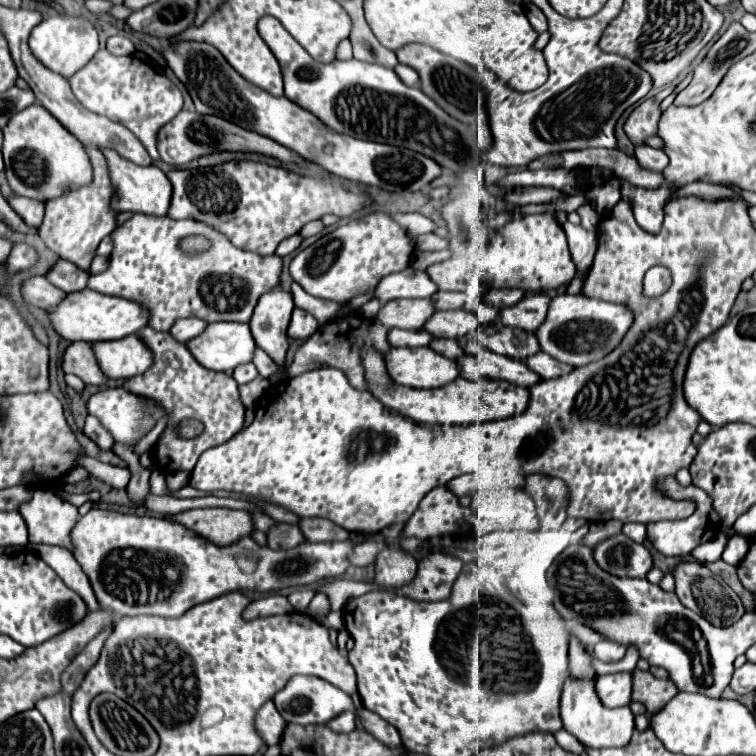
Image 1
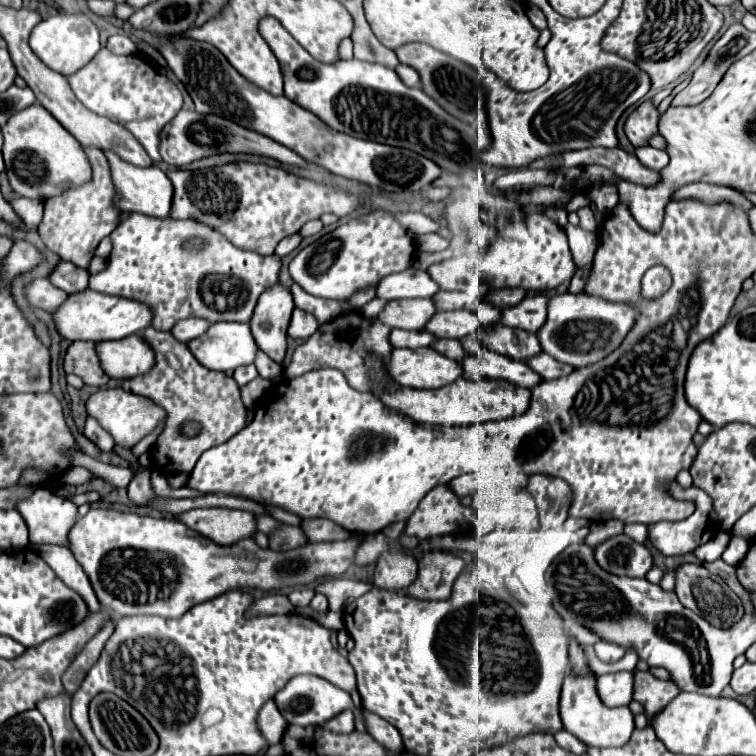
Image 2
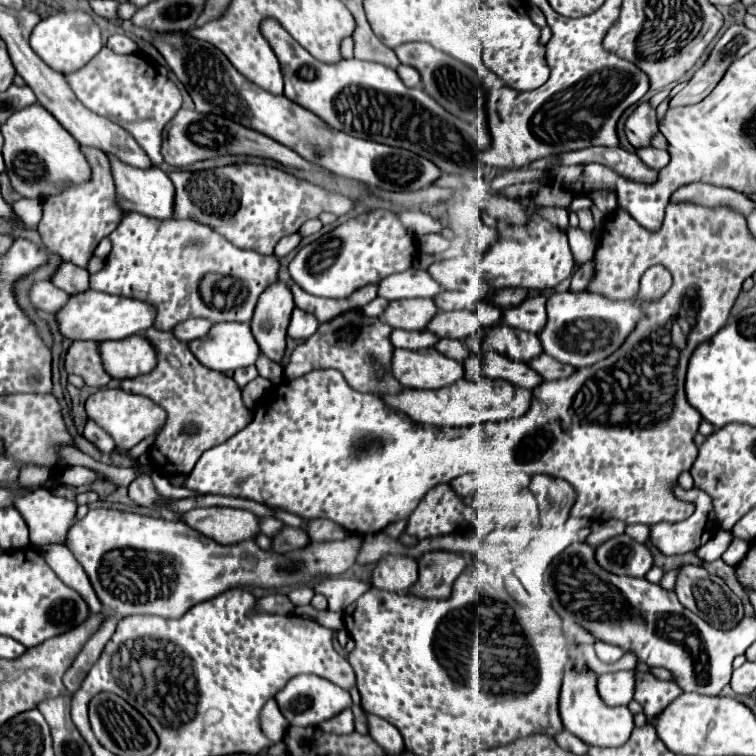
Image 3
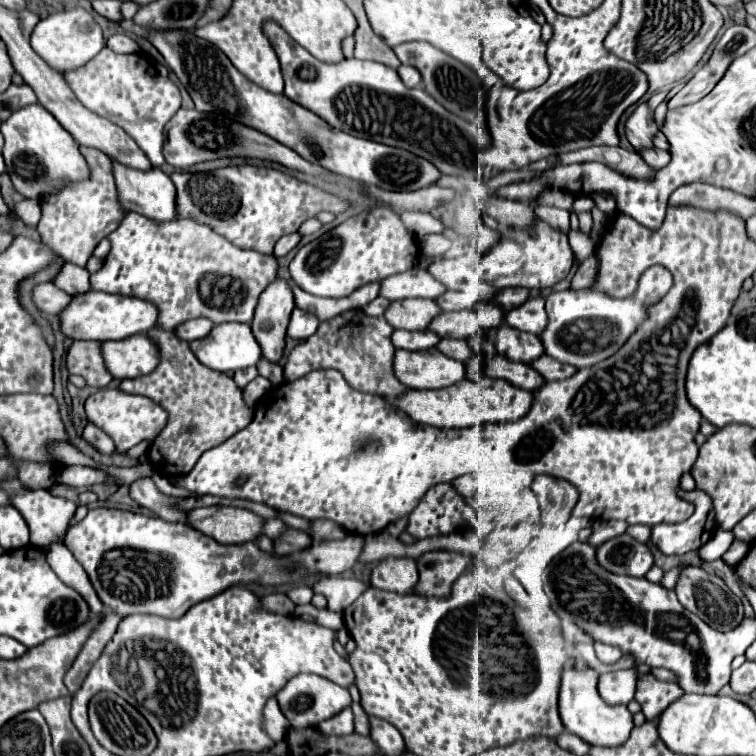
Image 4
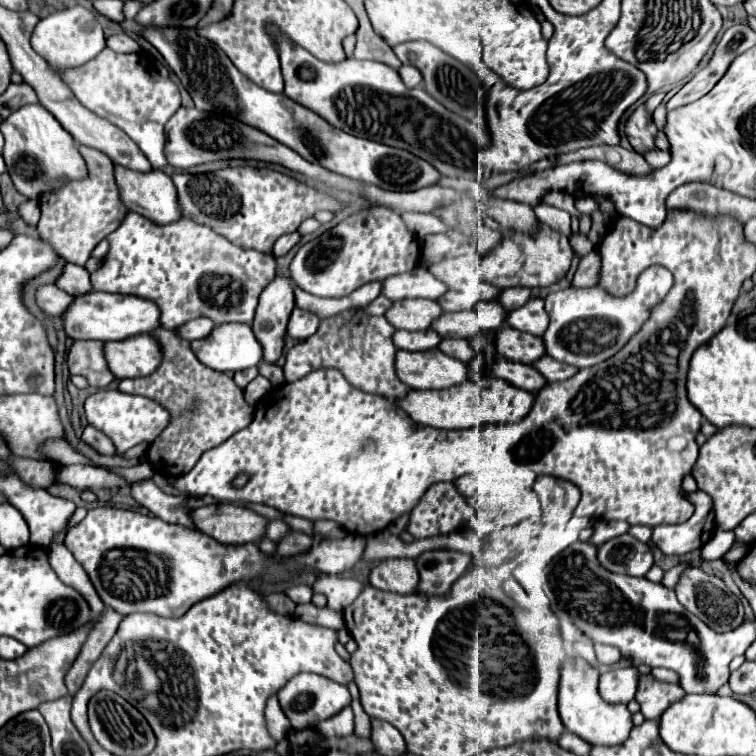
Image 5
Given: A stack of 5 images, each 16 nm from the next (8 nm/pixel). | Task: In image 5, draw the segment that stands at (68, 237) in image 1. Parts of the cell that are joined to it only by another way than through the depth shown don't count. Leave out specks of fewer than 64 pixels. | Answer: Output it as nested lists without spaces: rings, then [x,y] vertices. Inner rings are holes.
[[[78,146],[78,150],[84,156],[90,174],[84,180],[68,182],[60,190],[40,198],[42,218],[38,222],[38,232],[40,238],[48,242],[60,258],[84,266],[96,244],[120,226],[126,216],[126,208],[118,196],[112,160],[96,148]]]

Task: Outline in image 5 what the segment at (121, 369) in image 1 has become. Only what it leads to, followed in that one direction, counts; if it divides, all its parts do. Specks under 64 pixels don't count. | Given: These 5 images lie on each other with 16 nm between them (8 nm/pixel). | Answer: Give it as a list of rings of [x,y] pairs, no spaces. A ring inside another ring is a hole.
[[[138,334],[120,342],[104,342],[104,358],[118,378],[138,378],[152,374],[162,360],[158,342],[150,334]]]

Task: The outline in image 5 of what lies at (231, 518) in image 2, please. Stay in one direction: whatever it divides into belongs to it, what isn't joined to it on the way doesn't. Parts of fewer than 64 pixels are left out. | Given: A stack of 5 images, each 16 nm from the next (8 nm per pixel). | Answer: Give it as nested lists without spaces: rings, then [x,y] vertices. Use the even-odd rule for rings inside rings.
[[[232,504],[204,506],[192,512],[194,528],[212,536],[220,544],[258,542],[264,536],[266,522],[268,520],[256,512]]]

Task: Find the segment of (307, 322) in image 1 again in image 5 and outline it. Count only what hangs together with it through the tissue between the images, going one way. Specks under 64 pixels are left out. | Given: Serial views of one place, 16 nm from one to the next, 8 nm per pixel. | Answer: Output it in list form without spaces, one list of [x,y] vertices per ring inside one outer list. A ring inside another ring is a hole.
[[[294,308],[292,316],[290,316],[290,322],[288,322],[288,334],[292,338],[306,340],[306,338],[310,338],[318,330],[318,324],[320,324],[318,316],[314,316],[312,312]]]

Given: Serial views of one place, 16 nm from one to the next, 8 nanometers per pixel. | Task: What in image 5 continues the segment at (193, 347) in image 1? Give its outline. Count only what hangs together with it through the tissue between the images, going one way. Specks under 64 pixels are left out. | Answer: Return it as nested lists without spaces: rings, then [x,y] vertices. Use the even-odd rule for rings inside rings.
[[[218,324],[210,336],[190,344],[196,358],[218,372],[236,372],[258,366],[262,346],[250,324]]]

